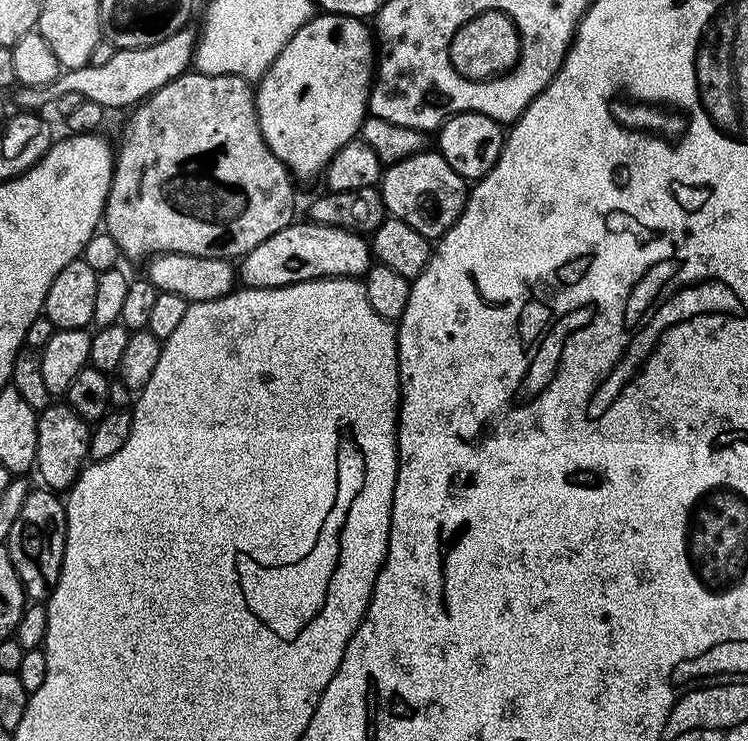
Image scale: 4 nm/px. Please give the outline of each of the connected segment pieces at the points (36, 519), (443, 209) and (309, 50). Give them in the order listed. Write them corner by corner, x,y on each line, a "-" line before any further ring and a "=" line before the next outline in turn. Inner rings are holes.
43,487
29,491
22,504
18,518
10,529
6,547
10,562
24,584
24,595
29,601
44,602
58,586
62,570
62,558
66,550
66,526
68,509
65,501
57,493
=
425,150
410,158
402,158
402,162
397,164
387,165
378,187
384,199
385,213
391,219
406,222
406,226
414,226
418,234
429,238
439,238
446,230
450,230
450,226
454,226
470,191
465,180
436,150
=
316,14
274,58
258,82
254,95
258,126
266,146
279,158
297,181
312,180
350,141
357,139
364,117
369,115
368,94
374,83
374,36
363,19
354,16

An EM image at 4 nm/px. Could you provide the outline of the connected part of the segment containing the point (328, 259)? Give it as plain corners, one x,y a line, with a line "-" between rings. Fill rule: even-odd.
302,220
293,222
245,255
238,266
239,281
245,287
281,288
300,281
360,278
372,265
371,245
359,233

